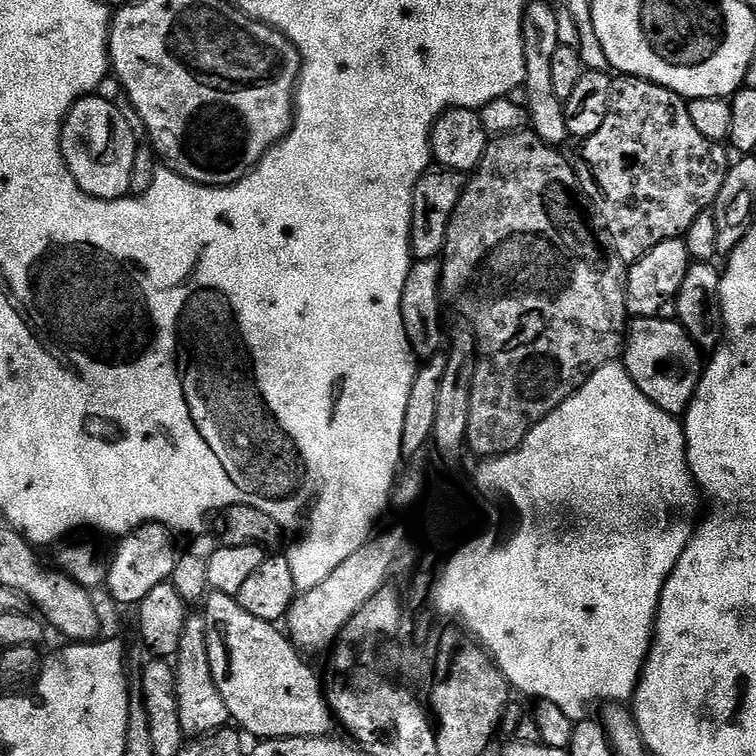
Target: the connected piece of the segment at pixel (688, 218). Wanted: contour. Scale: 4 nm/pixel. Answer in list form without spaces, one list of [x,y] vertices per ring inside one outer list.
[[[621,75],[613,79],[606,122],[583,141],[581,148],[584,149],[580,161],[574,164],[581,189],[612,239],[610,248],[615,259],[625,266],[637,264],[658,242],[681,239],[690,230],[694,218],[715,205],[730,163],[730,157],[724,153],[725,145],[710,142],[710,138],[694,127],[688,101],[683,96],[637,76]]]

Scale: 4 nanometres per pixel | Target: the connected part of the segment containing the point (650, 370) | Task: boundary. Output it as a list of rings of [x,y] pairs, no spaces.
[[[636,318],[631,321],[626,333],[626,343],[622,349],[624,369],[634,378],[638,390],[671,416],[679,417],[688,411],[688,406],[696,397],[696,388],[702,375],[701,349],[690,338],[679,319]]]

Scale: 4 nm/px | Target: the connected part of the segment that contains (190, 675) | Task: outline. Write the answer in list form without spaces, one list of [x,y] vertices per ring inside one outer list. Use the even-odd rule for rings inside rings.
[[[189,615],[186,630],[182,634],[182,646],[174,657],[176,669],[176,697],[180,706],[180,721],[185,737],[196,738],[201,734],[211,734],[229,727],[228,707],[214,682],[214,674],[210,670],[210,654],[208,653],[208,635],[203,615]]]

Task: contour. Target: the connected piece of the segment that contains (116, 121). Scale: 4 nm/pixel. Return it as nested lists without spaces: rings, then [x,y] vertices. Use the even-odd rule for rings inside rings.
[[[100,95],[83,96],[68,111],[60,135],[60,149],[74,182],[78,182],[85,196],[119,200],[129,195],[130,174],[134,174],[138,141],[127,118],[120,113],[119,106]]]

